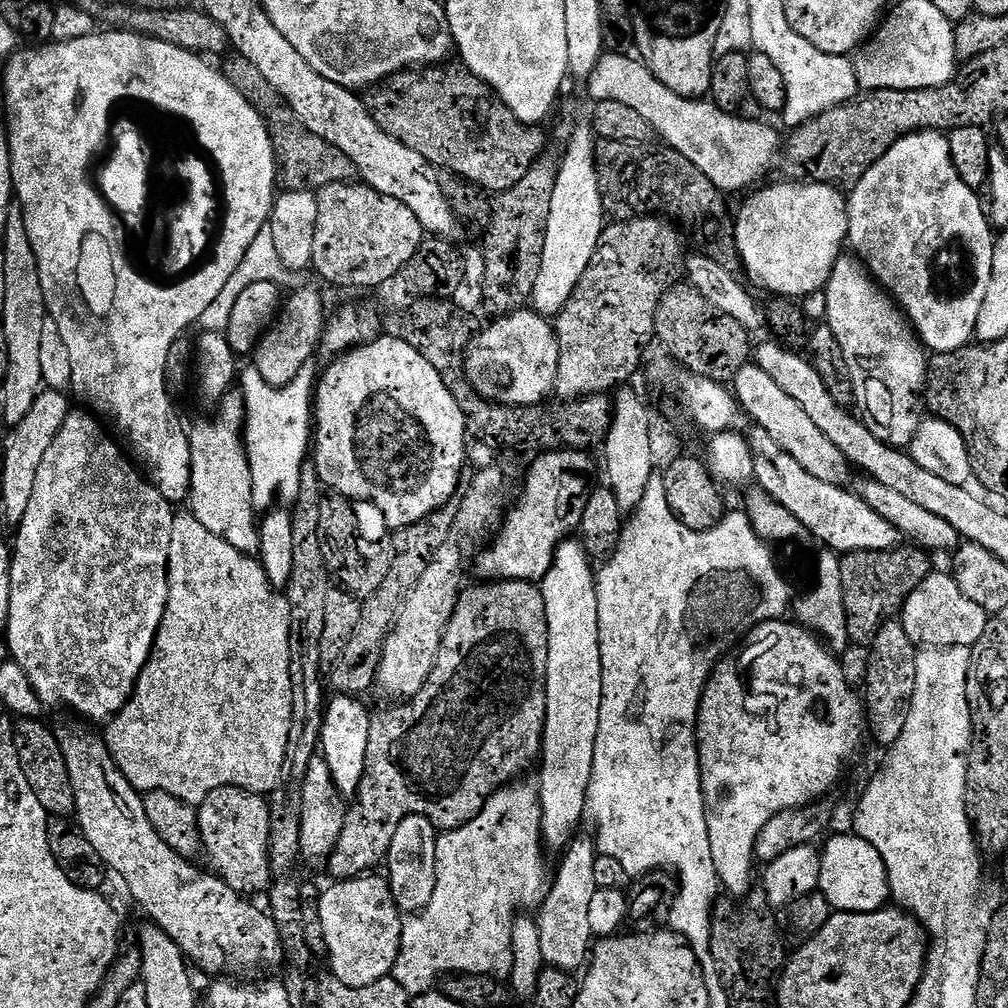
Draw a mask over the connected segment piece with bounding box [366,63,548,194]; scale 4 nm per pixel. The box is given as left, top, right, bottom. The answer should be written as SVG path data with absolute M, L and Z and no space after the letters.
M459 63L451 64L399 72L389 80L381 80L367 89L368 112L390 138L402 142L402 146L414 150L414 154L422 154L433 168L458 174L489 194L510 190L510 186L517 184L532 169L536 159L545 155L547 148L544 147L548 144L545 129L523 124L485 80Z

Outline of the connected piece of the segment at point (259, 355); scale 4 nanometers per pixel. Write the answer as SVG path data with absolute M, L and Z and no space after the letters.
M304 288L283 301L275 324L265 332L254 353L254 366L272 384L289 384L290 381L317 355L320 337L324 332L326 313L320 296L312 288Z

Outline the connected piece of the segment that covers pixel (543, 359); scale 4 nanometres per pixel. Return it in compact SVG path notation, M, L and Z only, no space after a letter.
M535 310L509 312L496 319L500 320L494 321L489 328L481 327L478 334L473 335L472 343L468 345L462 365L468 383L482 398L492 400L496 404L506 404L509 408L543 405L543 400L548 395L553 395L558 378L560 347L555 327Z

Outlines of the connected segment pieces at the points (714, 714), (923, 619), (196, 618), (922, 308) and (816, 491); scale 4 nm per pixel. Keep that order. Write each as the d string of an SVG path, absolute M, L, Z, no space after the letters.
M781 618L779 620L767 620L765 624L759 625L751 633L750 639L753 640L753 644L745 650L744 656L748 659L748 684L744 681L744 668L736 660L731 660L731 658L725 658L717 664L716 669L712 671L712 676L708 679L708 684L704 688L704 693L702 694L702 702L700 703L700 709L698 710L698 722L696 723L696 745L700 751L700 769L702 770L702 788L704 790L704 801L706 802L706 810L708 811L708 829L710 830L710 854L714 854L714 870L720 875L721 885L725 889L728 888L744 888L752 880L752 864L754 865L754 857L756 855L756 839L758 834L762 830L762 826L766 826L766 822L770 822L770 818L774 818L774 814L779 812L784 812L787 808L804 808L808 804L814 804L825 799L824 796L836 783L840 780L840 775L844 772L844 763L855 754L860 748L860 739L863 738L864 734L866 736L866 704L860 696L855 692L854 689L848 685L848 680L844 677L844 668L839 664L837 657L833 655L831 651L807 627L801 626L799 623L791 622L792 624L787 624L787 619Z
M934 570L921 582L918 590L910 594L899 613L899 623L904 625L906 634L918 646L925 648L953 648L962 646L971 648L982 638L990 616L982 610L982 606L970 602L962 590L958 590L958 582L947 571Z
M188 510L177 511L170 530L170 558L168 559L168 601L166 614L162 614L160 629L152 647L152 656L146 662L142 674L136 679L136 689L117 716L107 721L102 735L114 762L126 774L126 778L143 794L162 790L182 798L184 804L199 806L215 788L244 788L247 792L270 794L278 786L282 774L282 758L286 758L286 738L290 735L290 602L283 591L272 587L266 578L266 570L255 555L240 553L218 534L206 530Z
M931 130L929 132L911 132L908 136L902 136L898 142L894 142L894 146L890 146L890 150L886 150L886 154L882 154L882 158L878 158L878 162L874 162L874 166L870 166L870 170L866 170L864 177L851 189L847 202L848 244L851 251L863 260L865 268L872 273L876 283L900 305L925 349L929 353L939 354L956 352L960 348L969 347L976 334L982 302L986 302L986 289L990 287L990 274L994 274L996 241L989 213L982 210L975 191L970 186L966 186L966 182L962 182L962 178L958 178L958 170L954 170L954 158L950 154L950 142L947 135L940 130Z
M753 427L746 439L754 458L754 480L761 491L774 498L798 522L802 522L805 533L824 543L825 549L837 554L850 552L881 552L887 548L897 547L902 535L882 514L875 512L855 491L847 492L847 487L822 482L822 478L814 478L810 470L801 466L795 458L790 458L766 430Z

